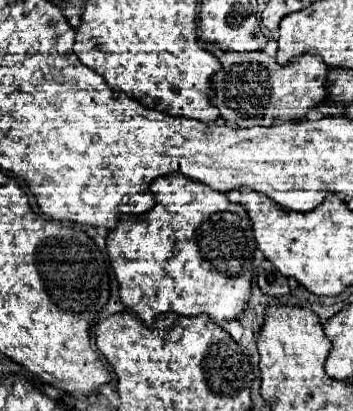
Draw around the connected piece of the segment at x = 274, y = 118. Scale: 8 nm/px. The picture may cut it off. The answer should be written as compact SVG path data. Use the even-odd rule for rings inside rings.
M262 51L260 53L220 53L218 59L222 63L222 69L212 75L212 87L216 89L212 103L214 107L218 107L220 117L224 121L232 121L238 127L254 127L254 125L270 127L284 121L304 119L312 107L318 107L326 99L324 85L326 85L328 65L322 61L320 55L298 55L286 67L278 65L274 57Z

